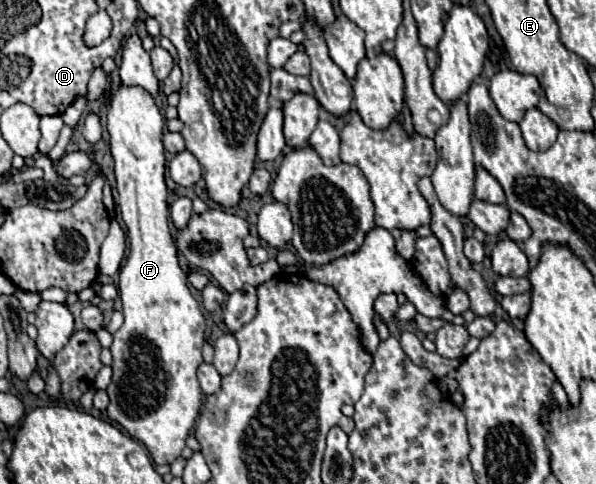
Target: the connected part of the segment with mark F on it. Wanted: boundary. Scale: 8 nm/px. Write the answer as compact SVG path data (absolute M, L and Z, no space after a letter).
M120 85L114 91L110 111L108 111L108 133L110 149L114 157L116 189L120 195L120 211L124 225L128 229L130 253L120 269L118 293L122 301L124 323L112 335L112 381L106 389L110 403L106 413L112 421L118 421L134 439L144 443L156 465L172 463L180 457L186 447L186 439L196 423L202 405L202 391L196 379L198 365L202 363L202 345L206 333L206 319L200 311L198 301L188 289L186 271L180 267L178 249L168 227L168 189L164 181L166 157L162 145L164 119L154 103L154 99L140 87Z

